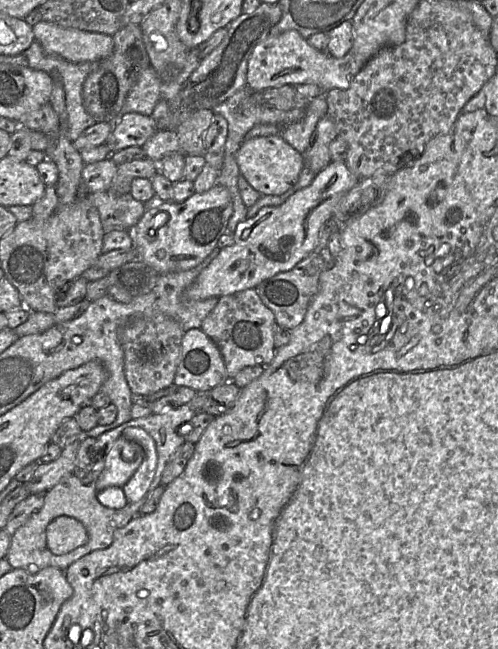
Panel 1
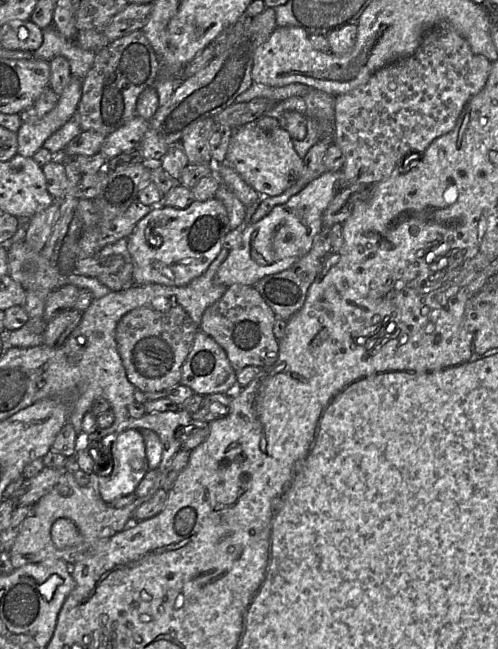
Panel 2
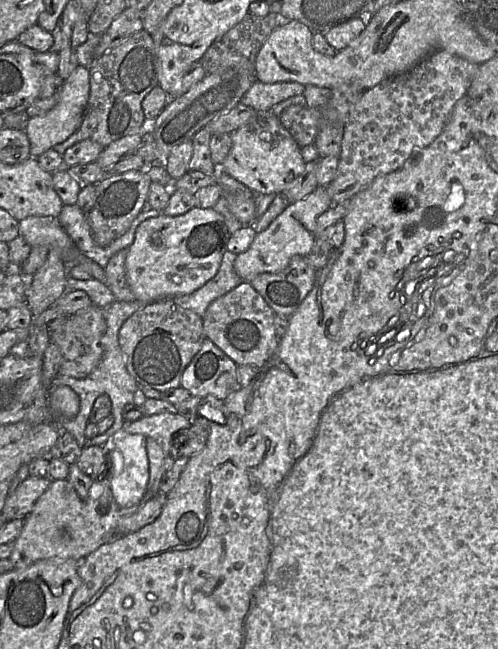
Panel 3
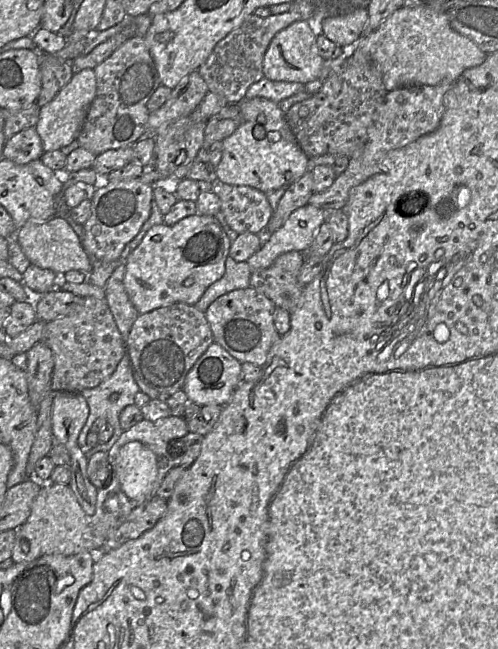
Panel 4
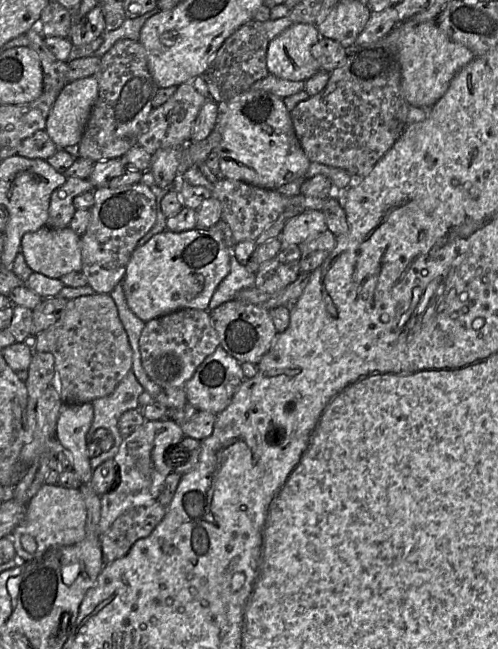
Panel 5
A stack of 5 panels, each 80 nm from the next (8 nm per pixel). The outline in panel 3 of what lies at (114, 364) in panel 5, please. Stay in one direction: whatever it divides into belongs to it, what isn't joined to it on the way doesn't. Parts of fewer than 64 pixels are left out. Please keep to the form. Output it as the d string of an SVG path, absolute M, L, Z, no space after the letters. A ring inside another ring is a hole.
M92 304L88 309L74 315L61 317L48 326L49 342L55 343L61 351L62 363L58 375L77 379L87 377L100 363L103 355L102 337L107 329L101 307Z

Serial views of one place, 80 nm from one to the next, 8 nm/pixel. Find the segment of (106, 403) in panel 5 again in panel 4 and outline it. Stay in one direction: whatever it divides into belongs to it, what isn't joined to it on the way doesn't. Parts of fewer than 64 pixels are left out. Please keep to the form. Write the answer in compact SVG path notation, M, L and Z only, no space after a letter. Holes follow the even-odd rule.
M126 352L124 357L117 365L116 370L108 379L104 380L95 388L84 389L80 392L80 394L87 401L89 407L89 416L78 437L79 447L82 449L86 445L87 435L97 418L105 418L107 422L113 427L113 434L109 441L105 443L97 443L92 449L85 453L87 459L96 452L108 452L116 443L124 431L120 425L120 413L126 406L133 405L135 403L135 396L139 391L139 386L133 376L133 369L131 366L130 358Z

